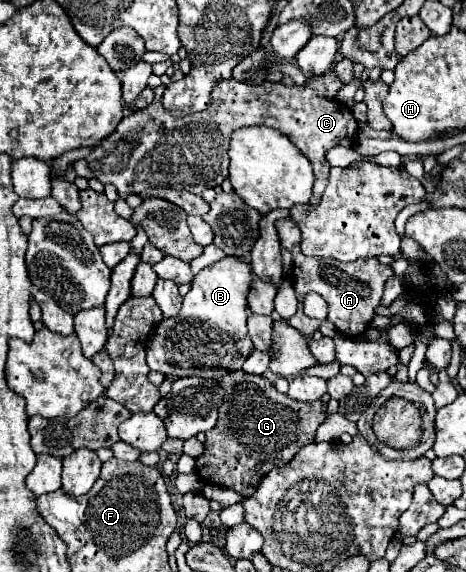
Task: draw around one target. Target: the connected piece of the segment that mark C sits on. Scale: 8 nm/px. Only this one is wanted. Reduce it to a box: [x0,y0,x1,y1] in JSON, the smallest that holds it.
[71,70,359,206]

